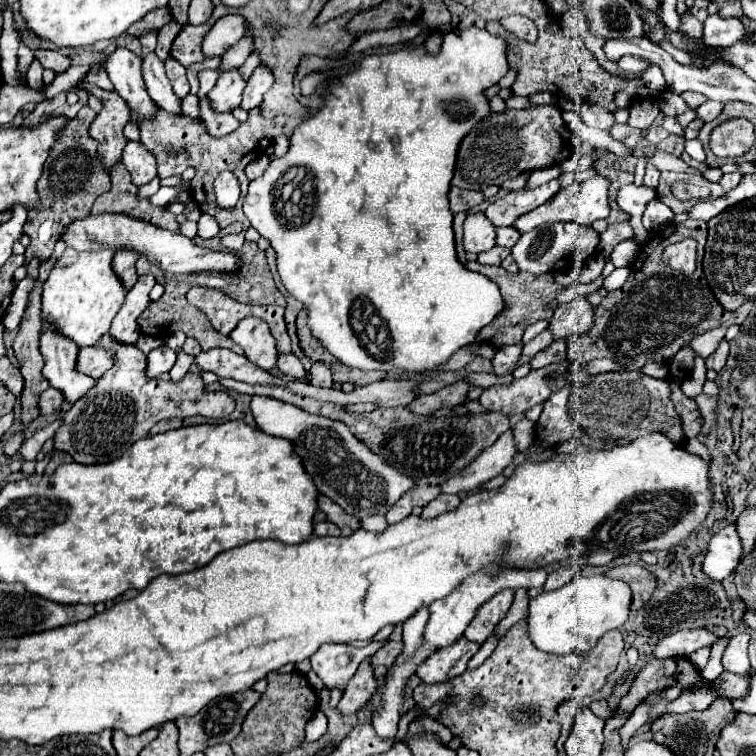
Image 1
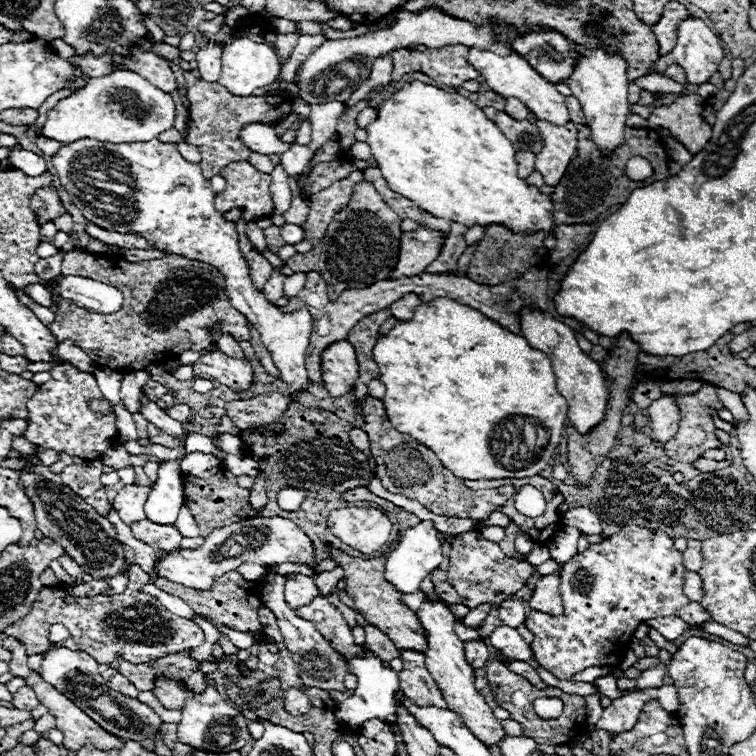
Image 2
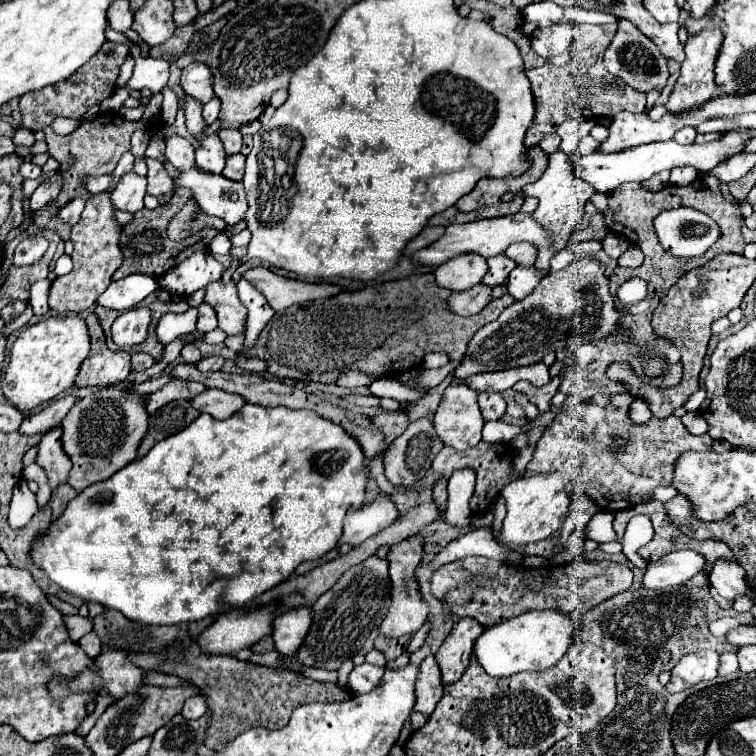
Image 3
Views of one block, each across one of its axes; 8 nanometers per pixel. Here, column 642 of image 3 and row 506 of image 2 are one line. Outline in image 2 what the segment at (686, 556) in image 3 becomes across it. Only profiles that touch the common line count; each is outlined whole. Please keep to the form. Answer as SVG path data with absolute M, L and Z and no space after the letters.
M578 506L578 508L570 508L568 512L562 514L562 524L574 524L574 528L578 528L582 534L592 536L592 534L600 534L600 520L596 518L596 514L586 508L586 506Z

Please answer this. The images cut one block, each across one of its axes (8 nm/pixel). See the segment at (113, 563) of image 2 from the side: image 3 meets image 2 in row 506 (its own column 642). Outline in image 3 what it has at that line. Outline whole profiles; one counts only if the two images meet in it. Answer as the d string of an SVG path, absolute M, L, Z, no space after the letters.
M628 20L618 22L618 32L604 54L604 66L618 80L644 94L652 90L662 90L668 80L668 60L664 58L664 54L660 54L660 50L656 50L656 44L644 38L644 34L640 34L640 30L636 30L636 26L632 26L632 22Z

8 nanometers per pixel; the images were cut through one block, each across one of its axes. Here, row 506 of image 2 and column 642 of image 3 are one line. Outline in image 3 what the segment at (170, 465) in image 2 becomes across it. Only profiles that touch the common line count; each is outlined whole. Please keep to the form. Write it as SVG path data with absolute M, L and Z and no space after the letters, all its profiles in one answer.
M726 132L720 140L710 142L710 144L682 146L682 144L676 144L676 140L668 140L668 142L640 144L640 146L632 146L628 150L620 150L620 152L612 152L612 154L592 152L588 156L582 156L576 152L576 154L570 154L570 160L572 160L576 176L580 176L580 180L588 182L598 192L610 194L616 186L620 186L624 182L644 182L644 180L652 178L654 174L658 174L662 170L672 170L676 166L692 166L692 168L696 168L698 174L706 174L714 166L724 162L726 158L742 152L750 140L752 140L750 132Z

